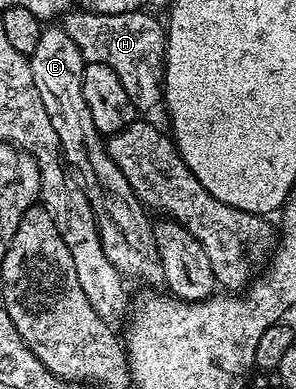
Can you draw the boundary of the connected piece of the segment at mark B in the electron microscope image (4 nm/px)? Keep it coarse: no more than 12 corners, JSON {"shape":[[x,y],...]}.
{"shape":[[61,26],[29,55],[64,162],[106,259],[162,285],[154,223],[82,91],[86,62]]}

